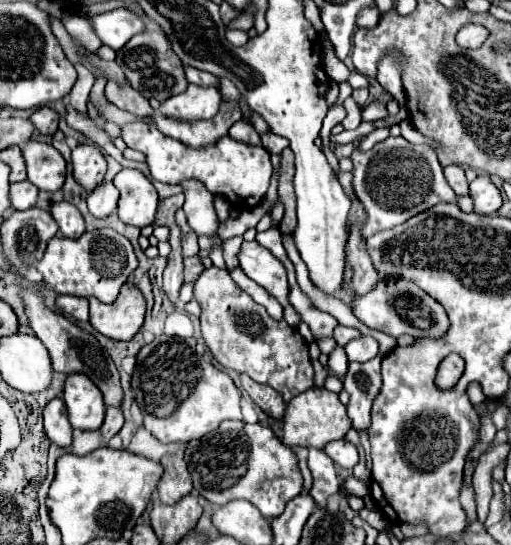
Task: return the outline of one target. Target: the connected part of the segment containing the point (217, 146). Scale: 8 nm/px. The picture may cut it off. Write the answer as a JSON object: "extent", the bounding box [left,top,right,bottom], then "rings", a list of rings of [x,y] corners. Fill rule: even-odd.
{"extent":[121,121,273,207],"rings":[[[135,121],[121,127],[121,139],[127,143],[127,147],[147,155],[147,165],[151,169],[153,179],[171,185],[181,185],[187,179],[195,179],[201,181],[213,195],[231,197],[229,199],[231,205],[241,205],[245,201],[247,203],[251,201],[251,207],[259,205],[267,193],[269,179],[273,173],[269,153],[263,147],[245,145],[243,141],[237,141],[229,135],[221,137],[213,145],[193,149],[191,145],[185,145],[177,139],[163,135],[153,123]]]}

